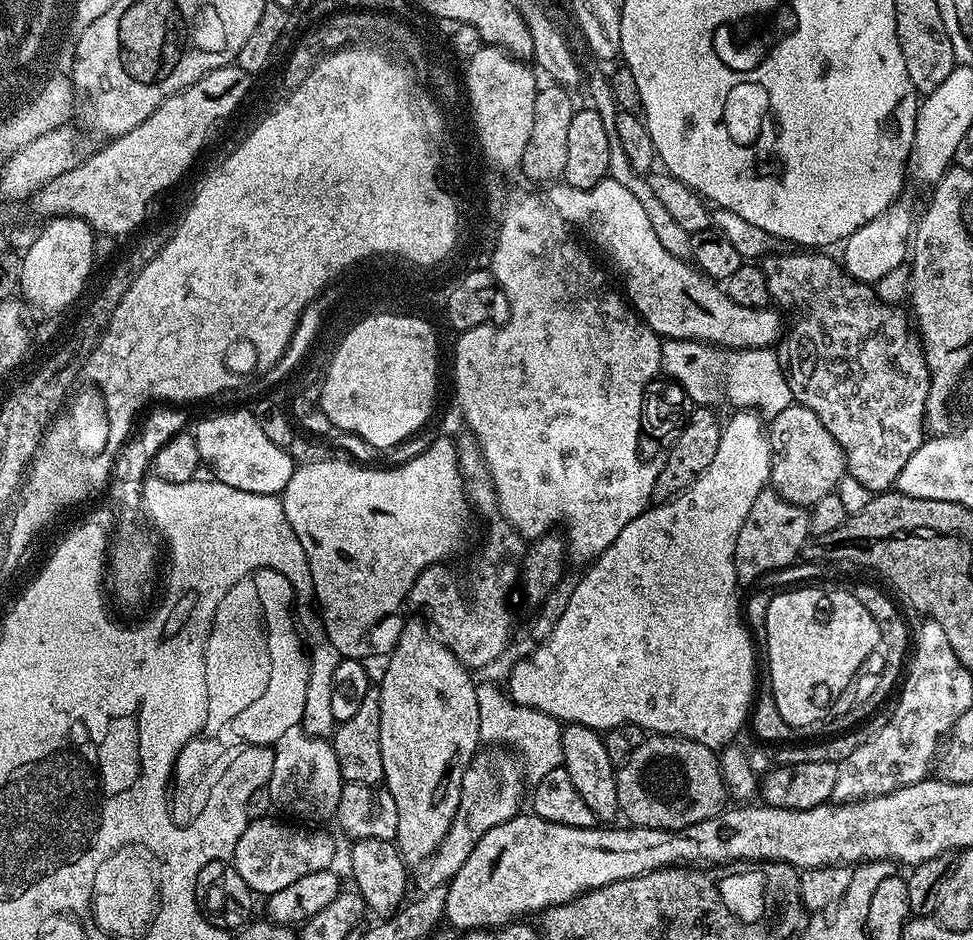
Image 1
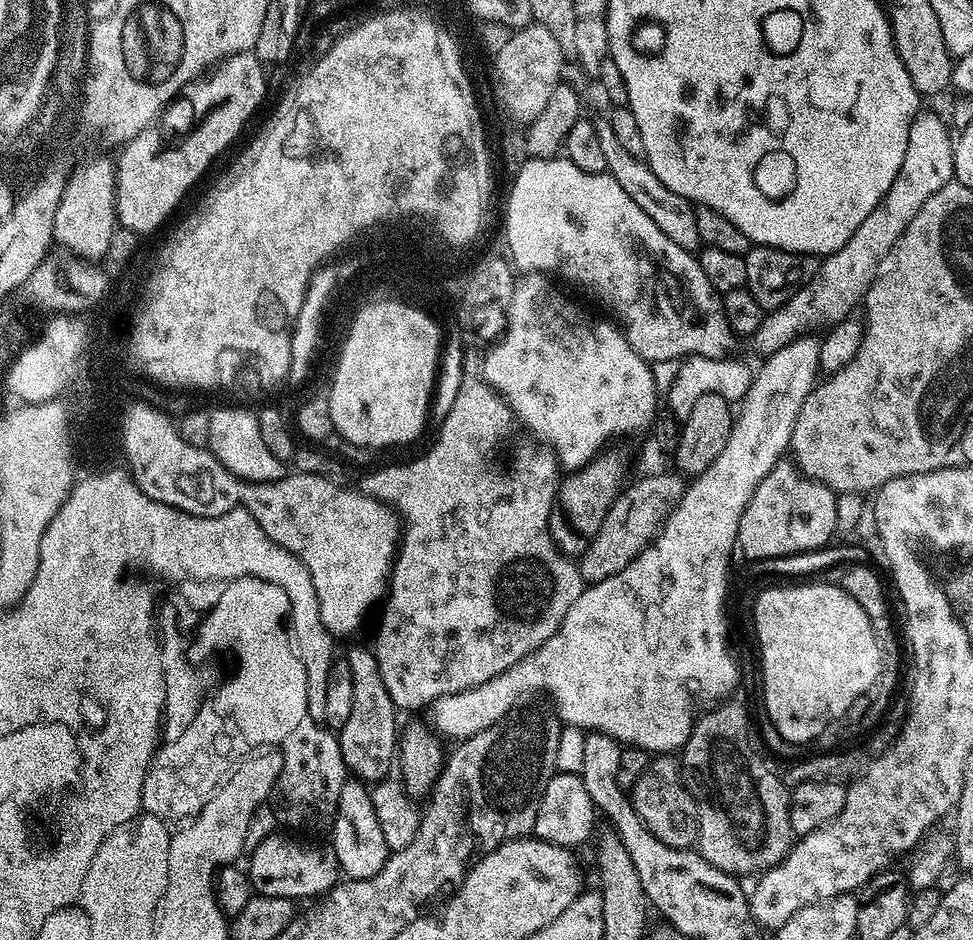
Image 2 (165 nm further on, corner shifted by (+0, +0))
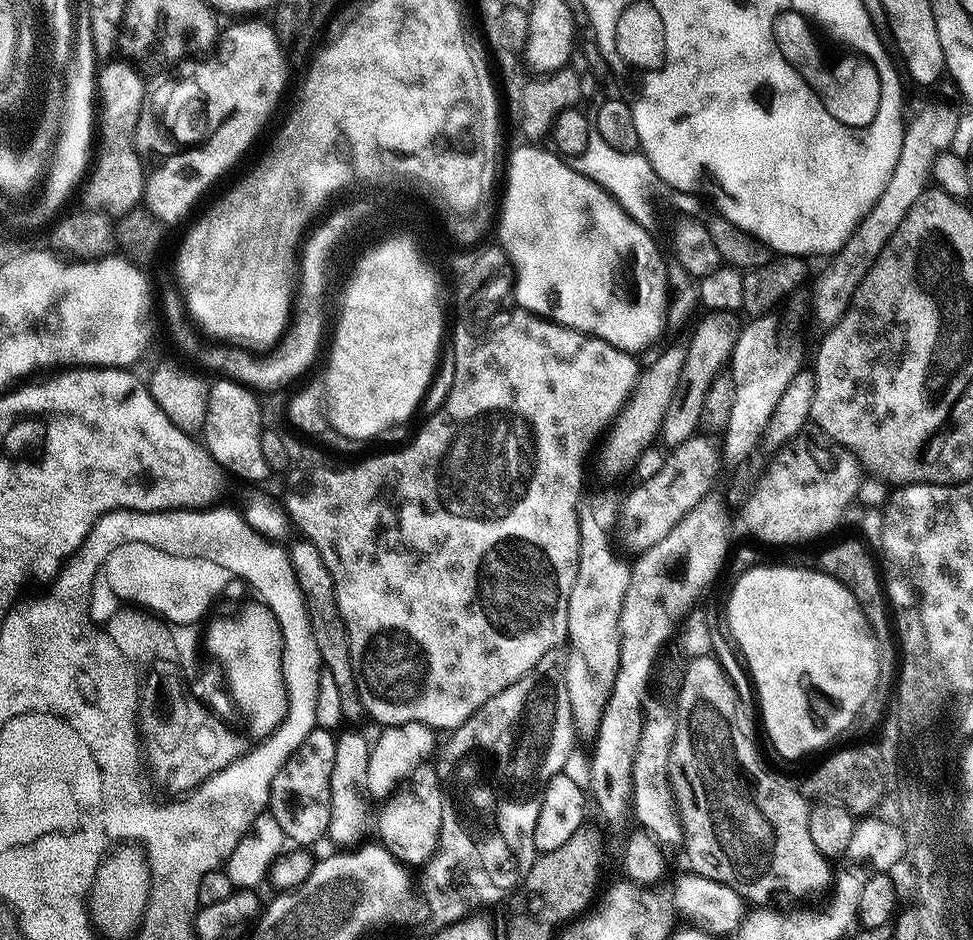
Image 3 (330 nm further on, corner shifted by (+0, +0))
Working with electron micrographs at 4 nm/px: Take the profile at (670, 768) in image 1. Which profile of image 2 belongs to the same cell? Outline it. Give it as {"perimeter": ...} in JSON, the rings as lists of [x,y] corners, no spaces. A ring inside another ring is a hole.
{"perimeter":[[[660,754],[649,763],[647,770],[630,789],[632,805],[640,821],[666,846],[692,848],[698,840],[696,799],[688,793],[679,763],[671,755]]]}

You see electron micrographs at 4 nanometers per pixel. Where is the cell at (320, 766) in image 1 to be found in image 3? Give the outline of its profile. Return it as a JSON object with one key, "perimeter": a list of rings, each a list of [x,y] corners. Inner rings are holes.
{"perimeter":[[[316,727],[306,734],[302,746],[294,750],[270,786],[267,811],[282,826],[285,837],[296,846],[312,846],[327,837],[330,826],[330,773],[334,771],[336,736]]]}

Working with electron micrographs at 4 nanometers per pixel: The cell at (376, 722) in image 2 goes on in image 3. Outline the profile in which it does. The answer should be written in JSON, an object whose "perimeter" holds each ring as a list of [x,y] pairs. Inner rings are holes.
{"perimeter":[[[296,538],[292,548],[287,549],[292,569],[296,575],[298,586],[304,595],[304,606],[308,609],[310,626],[313,628],[314,646],[318,646],[318,654],[323,667],[330,670],[334,683],[338,686],[338,694],[342,694],[342,710],[345,721],[351,722],[365,715],[360,695],[356,689],[354,666],[350,662],[350,646],[346,622],[342,622],[342,614],[338,610],[338,602],[334,594],[334,578],[330,578],[330,570],[326,570],[326,562],[322,562],[322,554],[318,554],[318,546],[303,538]]]}

